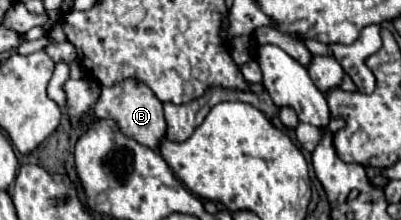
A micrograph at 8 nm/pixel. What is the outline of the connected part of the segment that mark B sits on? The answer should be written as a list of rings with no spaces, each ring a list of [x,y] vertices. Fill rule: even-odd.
[[[128,78],[128,82],[120,82],[120,86],[102,86],[100,90],[100,98],[96,100],[94,106],[94,114],[98,118],[112,118],[118,122],[120,130],[138,140],[140,144],[156,150],[160,138],[166,134],[166,120],[164,120],[164,112],[162,112],[162,102],[156,98],[156,94],[152,94],[152,90],[148,90],[148,86],[140,86],[140,82],[132,82],[132,78]]]

